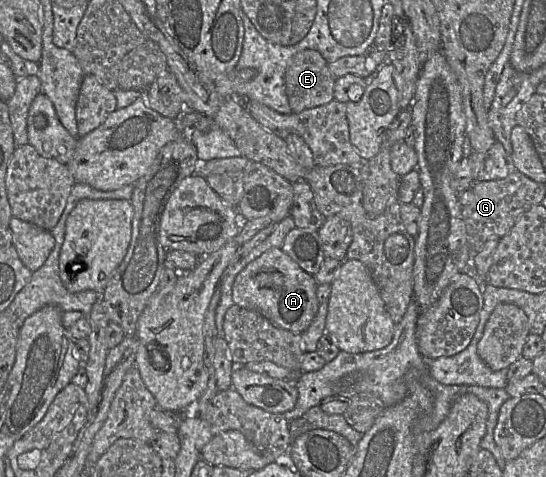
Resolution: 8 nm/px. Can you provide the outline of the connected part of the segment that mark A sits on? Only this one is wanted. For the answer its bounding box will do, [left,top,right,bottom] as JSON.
[232,248,320,333]

